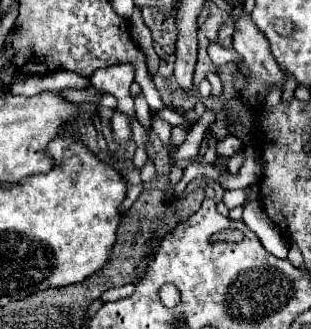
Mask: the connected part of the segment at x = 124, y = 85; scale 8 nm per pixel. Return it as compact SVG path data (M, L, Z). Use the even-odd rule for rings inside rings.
M118 64L118 66L96 70L90 76L90 86L100 90L102 94L116 96L120 112L134 114L134 100L130 96L132 80L134 80L134 68Z

